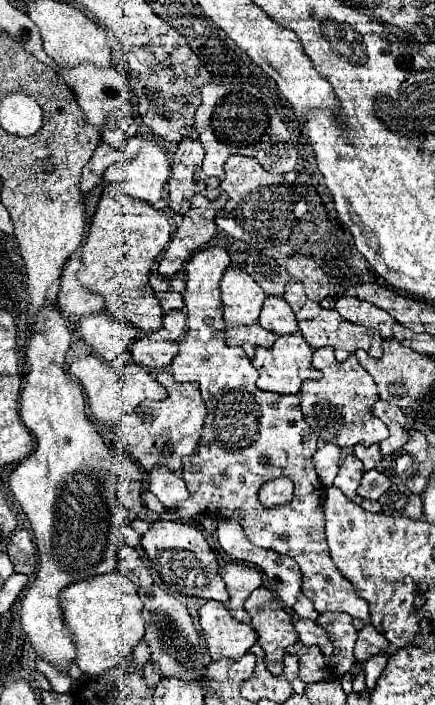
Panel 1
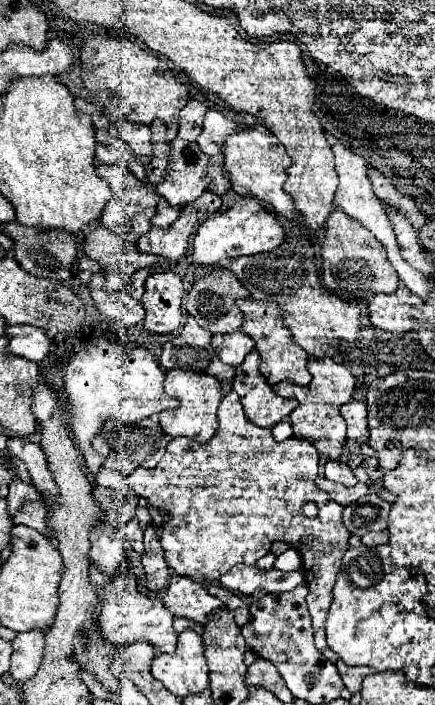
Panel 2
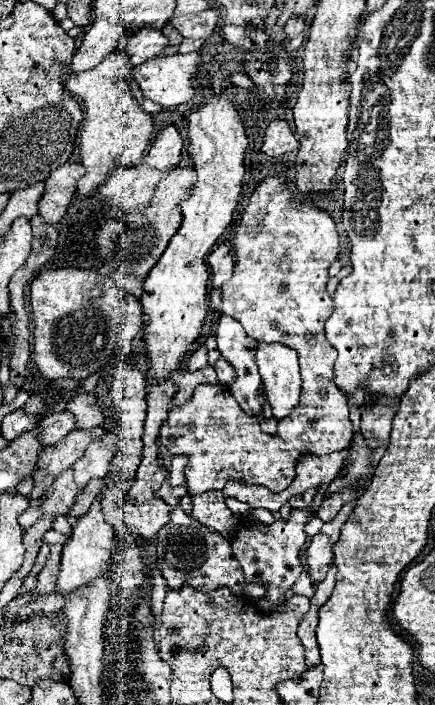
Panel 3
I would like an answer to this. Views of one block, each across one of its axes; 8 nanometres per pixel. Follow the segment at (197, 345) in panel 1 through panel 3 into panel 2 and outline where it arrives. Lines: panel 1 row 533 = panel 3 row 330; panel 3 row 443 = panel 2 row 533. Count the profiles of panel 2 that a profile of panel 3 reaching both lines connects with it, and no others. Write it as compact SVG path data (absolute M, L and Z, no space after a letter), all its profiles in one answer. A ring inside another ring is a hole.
M234 390L226 392L222 402L220 402L220 408L218 408L218 430L216 434L206 442L206 444L200 444L196 440L190 440L190 438L174 438L168 446L166 446L166 454L164 458L158 462L158 466L154 470L144 470L144 468L136 468L136 472L132 476L126 478L126 484L142 498L148 500L150 506L162 510L168 520L162 524L162 536L160 536L160 544L164 548L164 554L166 554L166 564L176 570L180 576L188 576L196 582L202 582L202 584L216 584L218 578L228 572L234 564L254 564L260 556L268 554L270 552L270 544L274 540L282 540L286 544L290 544L292 548L298 550L302 554L302 562L304 562L304 576L306 576L306 584L308 584L308 610L310 610L310 616L312 616L312 628L314 628L314 638L316 638L316 648L318 650L324 650L326 648L326 630L324 630L324 622L326 622L326 612L330 610L330 604L332 604L332 588L334 588L334 582L336 582L336 574L340 570L340 560L344 556L344 550L338 548L338 544L348 544L348 538L350 538L350 532L348 528L344 526L342 522L342 506L336 504L334 500L330 500L330 494L328 492L322 492L316 484L314 484L314 478L318 476L318 452L316 448L308 442L308 440L298 440L296 436L288 438L286 442L278 444L274 442L274 436L272 436L272 430L270 428L260 428L256 424L252 424L248 420L248 416L244 414L242 410L242 404L238 400L238 394ZM306 502L314 502L318 506L318 514L314 518L308 518L302 514L302 506Z

